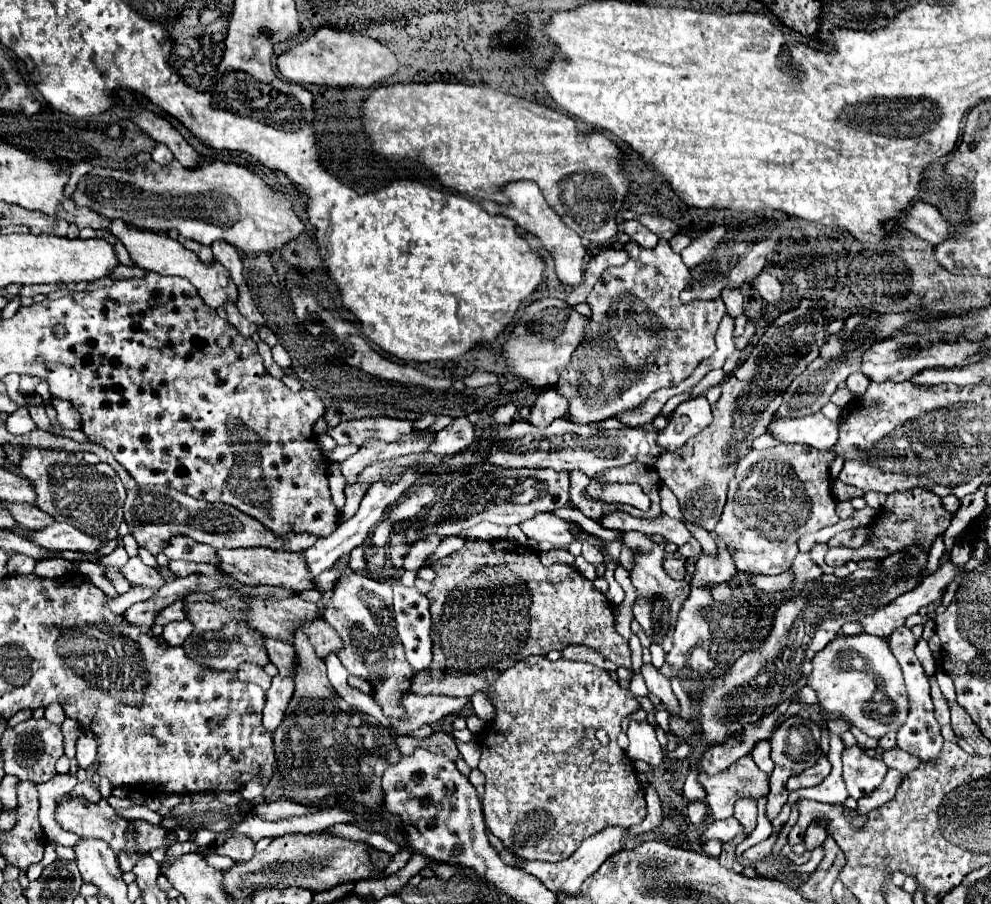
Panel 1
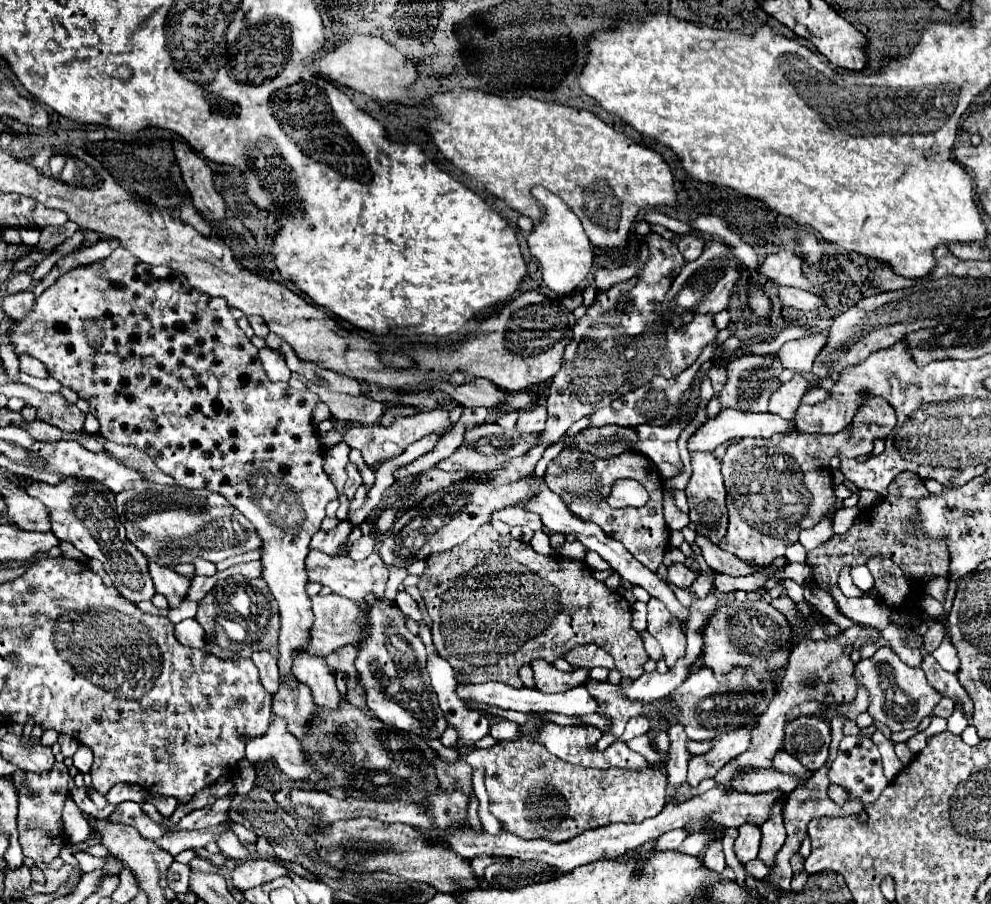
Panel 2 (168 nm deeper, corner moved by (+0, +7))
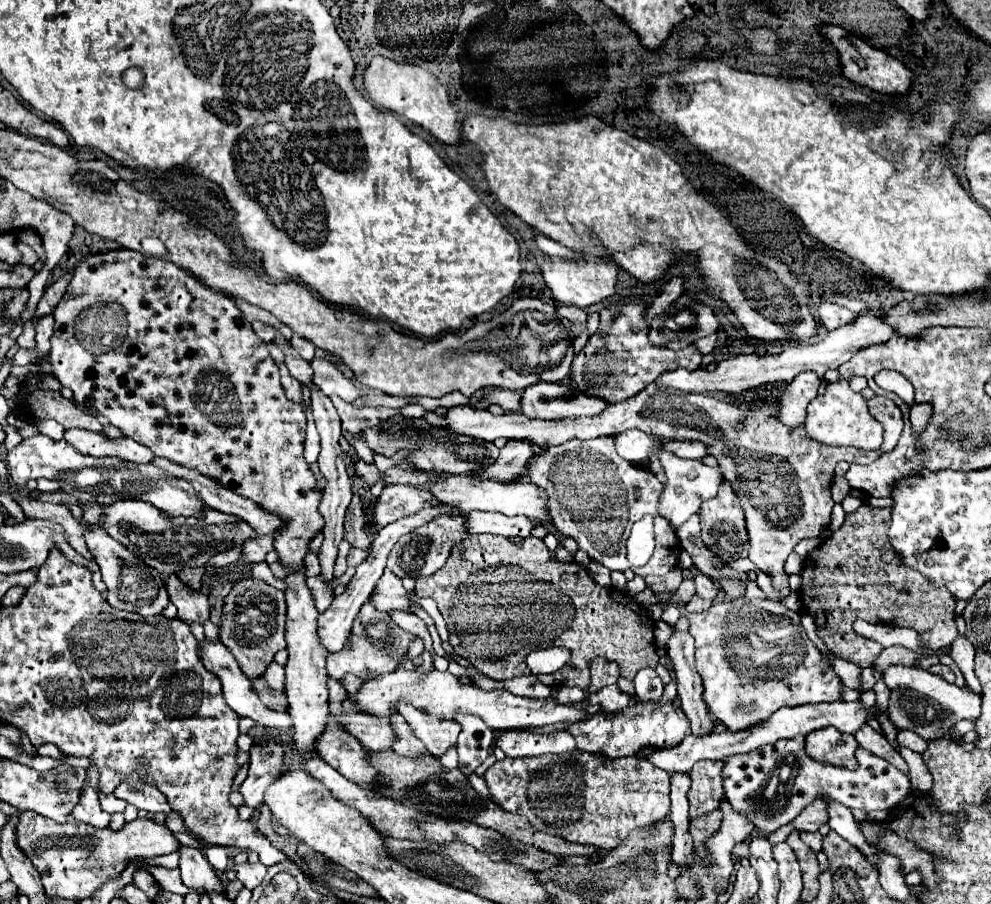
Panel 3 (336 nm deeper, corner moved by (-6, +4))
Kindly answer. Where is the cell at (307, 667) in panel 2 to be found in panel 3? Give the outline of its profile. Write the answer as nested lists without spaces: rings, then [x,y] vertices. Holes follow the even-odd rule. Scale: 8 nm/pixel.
[[[328,675],[328,691],[330,691],[330,713],[338,715],[344,721],[344,727],[350,735],[354,735],[368,749],[388,749],[392,747],[392,727],[386,717],[374,717],[370,713],[358,713],[354,705],[348,703],[350,695],[346,693],[340,681]]]

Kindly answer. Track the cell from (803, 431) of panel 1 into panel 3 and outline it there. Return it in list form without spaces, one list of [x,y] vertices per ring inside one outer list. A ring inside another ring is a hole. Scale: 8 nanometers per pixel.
[[[668,441],[666,449],[684,459],[704,459],[706,455],[710,455],[702,441]]]

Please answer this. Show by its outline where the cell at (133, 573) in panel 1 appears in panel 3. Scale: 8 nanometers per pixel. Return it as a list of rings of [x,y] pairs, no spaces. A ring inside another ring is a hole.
[[[176,575],[166,577],[166,589],[168,589],[170,601],[178,609],[178,619],[182,619],[182,621],[198,621],[198,623],[204,623],[208,619],[210,605],[208,605],[208,595],[204,591],[188,587]]]

